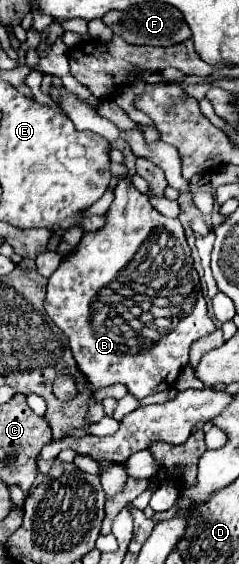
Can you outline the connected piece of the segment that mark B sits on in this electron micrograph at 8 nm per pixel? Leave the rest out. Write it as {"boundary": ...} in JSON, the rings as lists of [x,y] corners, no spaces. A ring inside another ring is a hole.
{"boundary":[[[121,179],[115,187],[115,201],[111,203],[111,207],[107,211],[107,225],[99,233],[83,235],[83,239],[81,239],[79,247],[75,249],[75,253],[71,257],[67,257],[65,261],[61,261],[59,269],[49,277],[47,297],[45,297],[45,311],[47,311],[49,319],[67,335],[69,347],[73,351],[73,359],[75,359],[79,371],[85,375],[91,389],[105,389],[105,387],[111,387],[111,385],[125,385],[127,393],[133,395],[135,399],[143,399],[147,395],[153,395],[153,393],[159,393],[159,391],[165,391],[169,387],[173,387],[173,383],[179,377],[181,369],[189,361],[189,345],[193,341],[197,341],[199,337],[205,337],[205,335],[215,331],[215,323],[207,313],[205,297],[203,297],[203,291],[201,291],[201,285],[199,285],[199,275],[193,267],[191,249],[185,241],[185,233],[183,233],[181,223],[177,219],[169,219],[169,217],[161,215],[159,211],[155,211],[151,207],[149,199],[145,195],[141,195],[135,187],[127,189],[127,179]]]}

